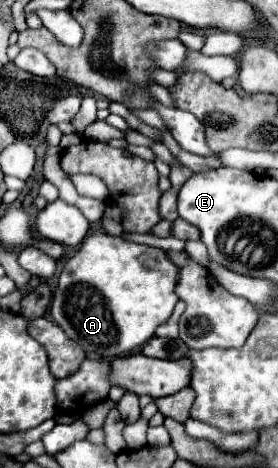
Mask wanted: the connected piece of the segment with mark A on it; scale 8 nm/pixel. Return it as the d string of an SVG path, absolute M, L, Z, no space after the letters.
M96 232L90 234L82 242L80 250L64 264L50 304L50 316L66 332L66 336L80 344L84 350L92 350L102 358L124 356L150 340L156 326L160 326L172 314L178 302L178 296L174 292L176 280L178 268L168 260L164 250L128 242L122 236Z

